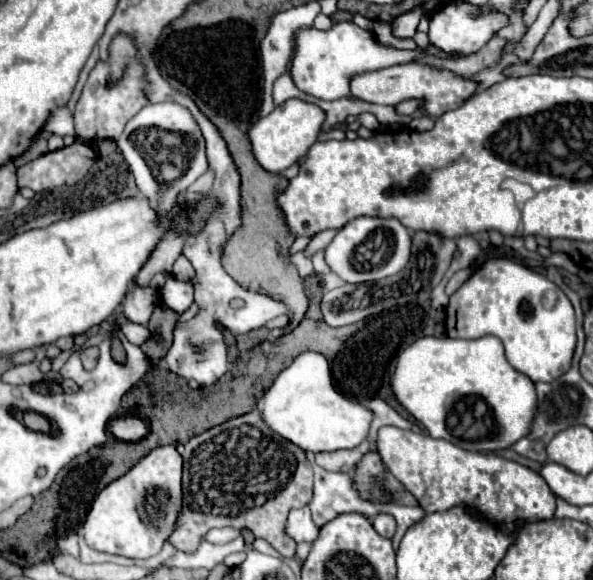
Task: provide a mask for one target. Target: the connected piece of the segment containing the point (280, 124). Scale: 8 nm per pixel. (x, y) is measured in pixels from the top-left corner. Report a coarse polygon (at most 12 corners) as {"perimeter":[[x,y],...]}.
{"perimeter":[[288,99],[246,131],[256,161],[280,173],[316,141],[324,111]]}

